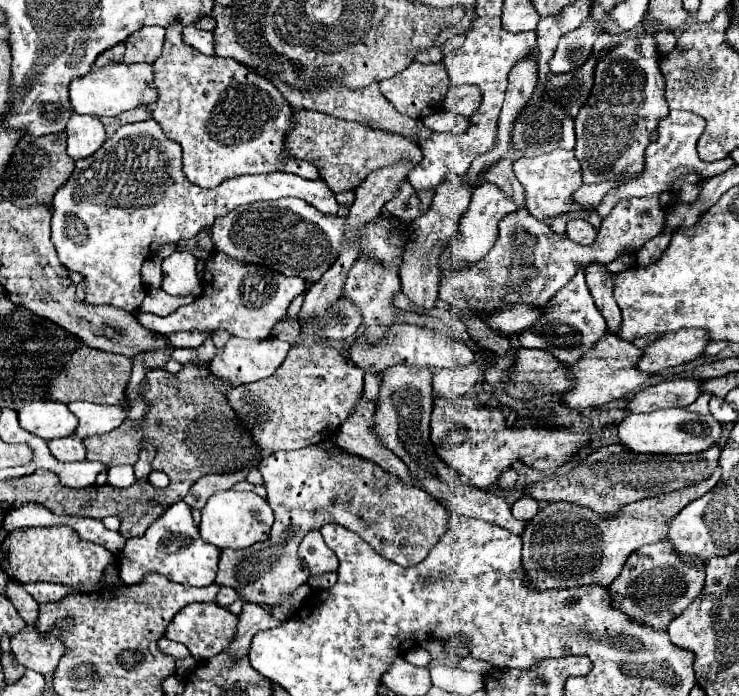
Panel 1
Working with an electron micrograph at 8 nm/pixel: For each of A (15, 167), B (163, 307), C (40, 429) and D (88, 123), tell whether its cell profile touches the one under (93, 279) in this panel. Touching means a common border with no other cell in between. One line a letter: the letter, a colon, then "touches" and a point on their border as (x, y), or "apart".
A: touches (62, 183)
B: touches (143, 299)
C: apart
D: touches (93, 152)

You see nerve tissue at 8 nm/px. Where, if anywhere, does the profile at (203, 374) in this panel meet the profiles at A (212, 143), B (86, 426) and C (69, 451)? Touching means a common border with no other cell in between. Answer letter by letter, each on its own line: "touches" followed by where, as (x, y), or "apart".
A: apart
B: touches (105, 432)
C: touches (85, 448)

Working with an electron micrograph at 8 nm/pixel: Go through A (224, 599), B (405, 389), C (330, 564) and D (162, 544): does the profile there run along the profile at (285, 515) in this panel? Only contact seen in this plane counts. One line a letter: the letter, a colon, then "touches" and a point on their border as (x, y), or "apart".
A: touches (233, 589)
B: touches (432, 497)
C: touches (298, 550)
D: touches (218, 565)

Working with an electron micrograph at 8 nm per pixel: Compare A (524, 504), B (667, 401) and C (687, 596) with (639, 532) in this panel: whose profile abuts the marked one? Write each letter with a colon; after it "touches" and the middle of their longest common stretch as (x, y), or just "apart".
A: touches (535, 514)
B: apart
C: touches (629, 556)

